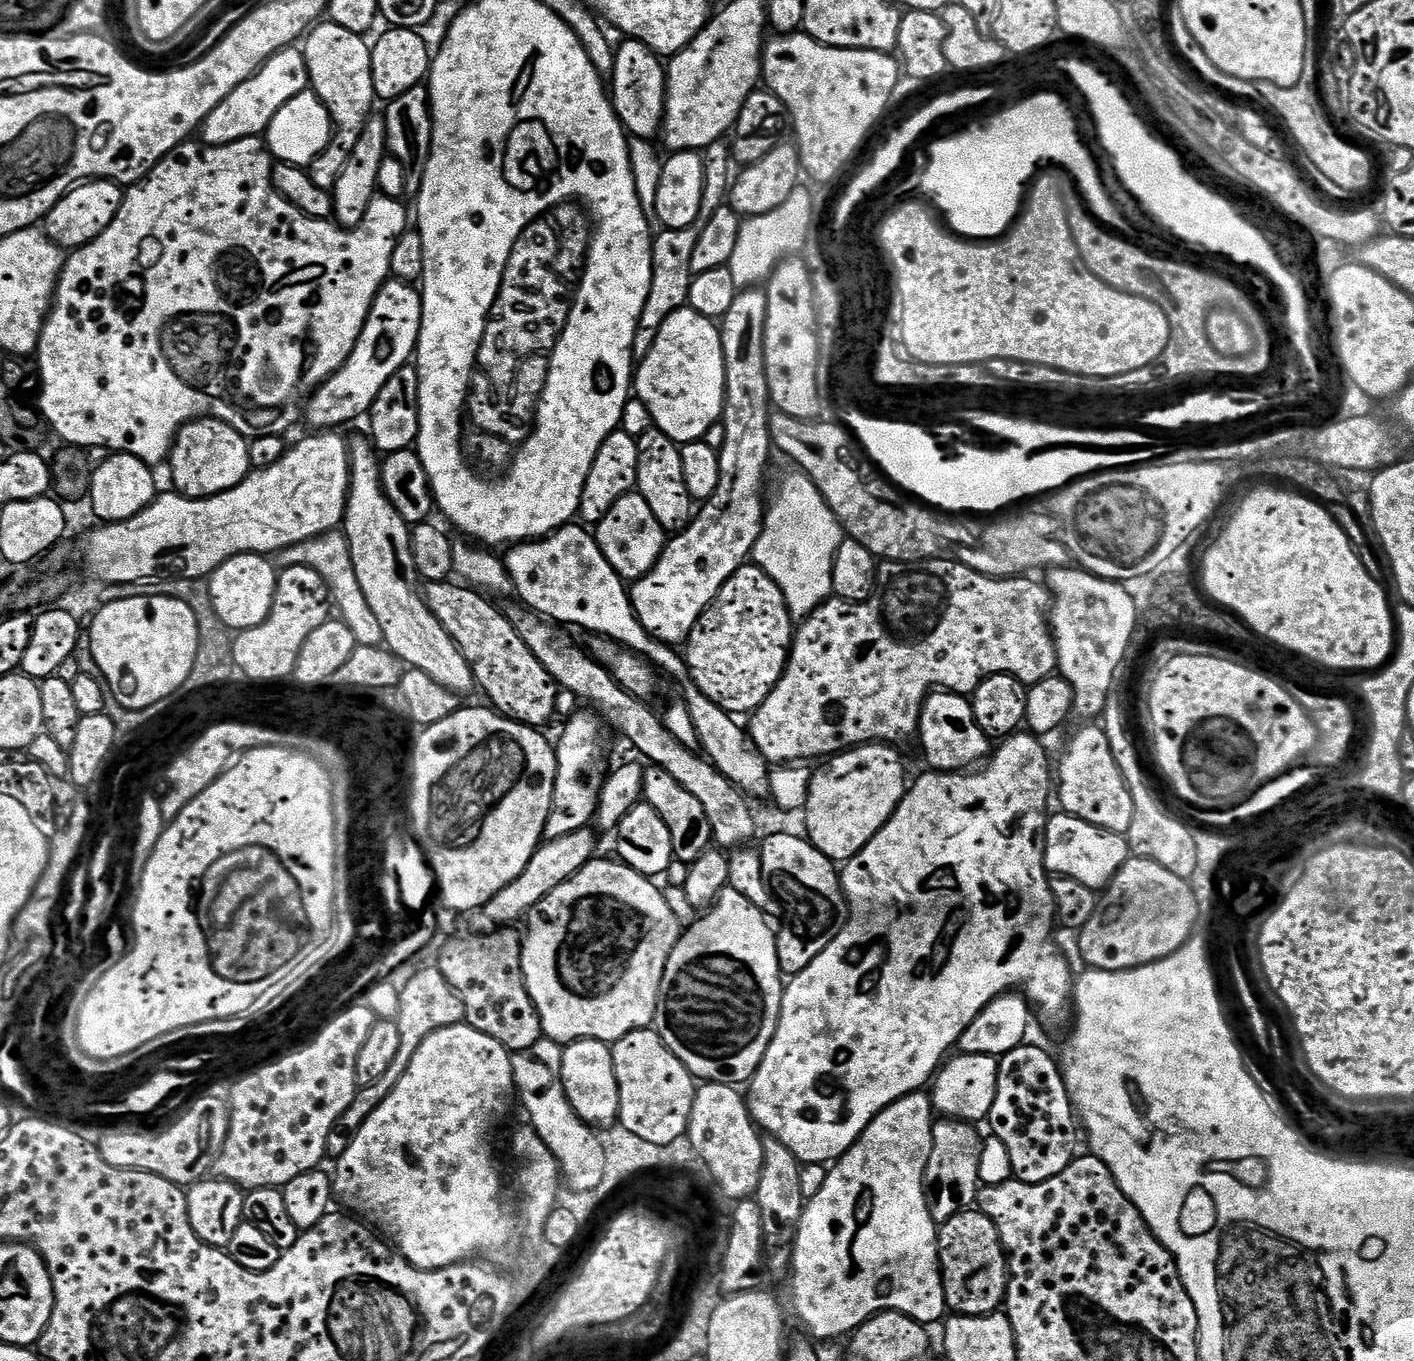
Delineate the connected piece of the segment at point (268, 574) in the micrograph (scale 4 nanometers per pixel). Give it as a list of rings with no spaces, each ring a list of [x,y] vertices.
[[[259,552],[238,554],[222,562],[222,566],[218,566],[212,571],[211,576],[207,577],[214,610],[229,630],[242,633],[266,622],[274,602],[278,575],[277,565],[273,561],[272,565],[268,560],[271,559]]]

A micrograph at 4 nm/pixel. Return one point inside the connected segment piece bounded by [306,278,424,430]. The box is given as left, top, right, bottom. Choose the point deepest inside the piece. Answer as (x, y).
(388, 340)

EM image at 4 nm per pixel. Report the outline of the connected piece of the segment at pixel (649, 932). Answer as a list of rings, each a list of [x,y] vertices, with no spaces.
[[[593,858],[589,864],[582,866],[582,870],[578,870],[578,874],[574,874],[569,880],[562,882],[562,886],[550,890],[550,894],[546,894],[546,898],[542,898],[542,902],[538,902],[538,906],[530,909],[526,917],[528,929],[524,928],[522,932],[521,966],[525,988],[537,1008],[543,1035],[561,1046],[573,1044],[575,1040],[600,1040],[603,1044],[611,1046],[634,1030],[652,1028],[656,1019],[662,978],[666,974],[666,962],[670,962],[670,954],[682,935],[682,926],[678,922],[678,918],[674,918],[674,913],[670,911],[661,885],[656,885],[659,883],[653,882],[640,872],[635,872],[631,866],[619,859],[600,859]]]

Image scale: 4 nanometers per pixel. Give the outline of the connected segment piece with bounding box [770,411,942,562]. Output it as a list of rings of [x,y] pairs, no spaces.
[[[773,411],[770,417],[775,451],[789,452],[796,459],[795,467],[816,483],[847,539],[862,542],[866,550],[884,562],[915,562],[939,557],[941,521],[937,517],[935,520],[927,507],[901,495],[887,479],[876,477],[870,469],[864,468],[853,433],[844,428],[843,432],[839,426],[836,422],[823,424],[790,418],[778,411]]]

